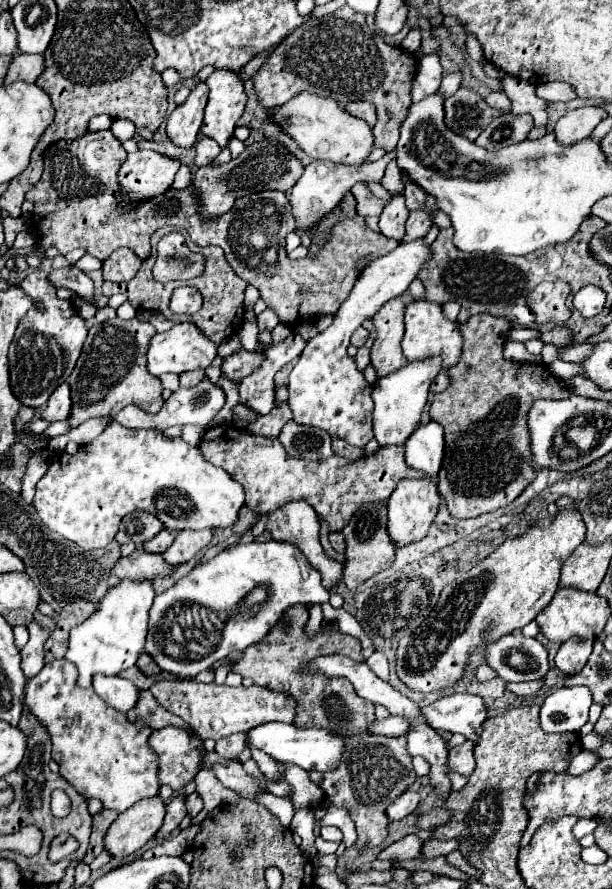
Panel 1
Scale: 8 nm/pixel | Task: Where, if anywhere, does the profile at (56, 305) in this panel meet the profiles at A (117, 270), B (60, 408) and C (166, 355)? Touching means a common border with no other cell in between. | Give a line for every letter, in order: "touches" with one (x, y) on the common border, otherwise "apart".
A: apart
B: touches (55, 389)
C: apart

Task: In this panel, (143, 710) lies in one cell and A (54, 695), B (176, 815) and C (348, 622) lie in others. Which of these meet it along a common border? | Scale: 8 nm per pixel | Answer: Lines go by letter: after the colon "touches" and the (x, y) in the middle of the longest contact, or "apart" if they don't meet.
A: touches (138, 722)
B: apart
C: apart

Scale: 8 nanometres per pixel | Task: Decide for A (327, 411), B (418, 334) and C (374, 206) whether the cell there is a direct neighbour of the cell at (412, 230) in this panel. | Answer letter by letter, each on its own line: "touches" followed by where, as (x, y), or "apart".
A: touches (412, 241)
B: apart
C: apart

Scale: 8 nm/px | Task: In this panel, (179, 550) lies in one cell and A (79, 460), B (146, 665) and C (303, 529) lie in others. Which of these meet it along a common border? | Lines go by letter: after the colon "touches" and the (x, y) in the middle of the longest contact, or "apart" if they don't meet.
A: touches (195, 530)
B: apart
C: apart

